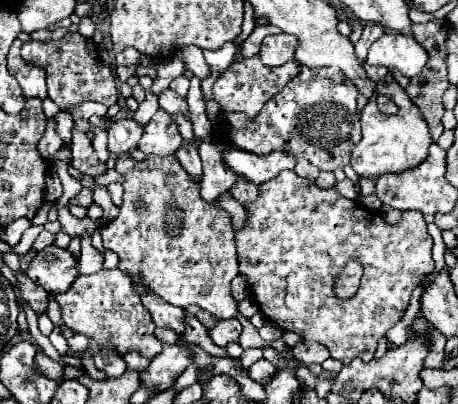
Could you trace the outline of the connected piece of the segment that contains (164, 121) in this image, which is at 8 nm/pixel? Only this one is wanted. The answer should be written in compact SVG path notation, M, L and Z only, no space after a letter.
M158 110L148 122L148 126L144 128L144 134L138 142L138 150L142 150L144 154L166 156L166 154L174 154L174 150L180 144L182 140L180 140L178 126L164 110Z

